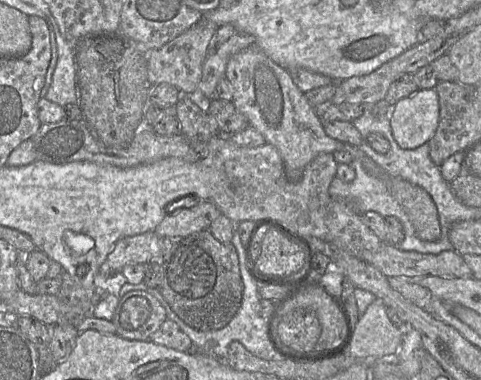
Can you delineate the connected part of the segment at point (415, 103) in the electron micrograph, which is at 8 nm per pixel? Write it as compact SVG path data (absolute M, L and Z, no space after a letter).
M418 89L391 106L390 125L402 149L415 149L434 136L439 121L439 102L435 89Z

